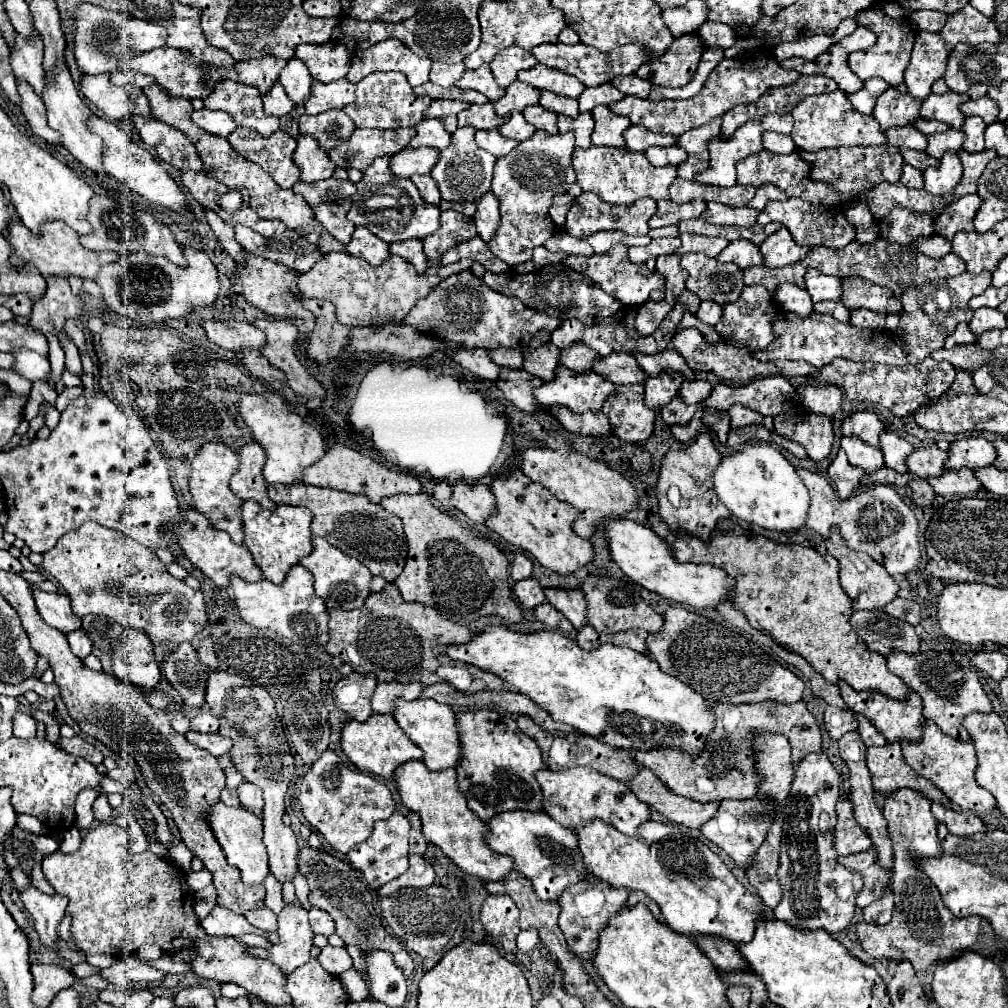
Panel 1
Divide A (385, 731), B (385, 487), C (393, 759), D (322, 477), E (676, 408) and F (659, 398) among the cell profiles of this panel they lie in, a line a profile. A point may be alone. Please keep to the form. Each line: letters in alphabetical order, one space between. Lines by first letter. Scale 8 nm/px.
A C
B D
E
F

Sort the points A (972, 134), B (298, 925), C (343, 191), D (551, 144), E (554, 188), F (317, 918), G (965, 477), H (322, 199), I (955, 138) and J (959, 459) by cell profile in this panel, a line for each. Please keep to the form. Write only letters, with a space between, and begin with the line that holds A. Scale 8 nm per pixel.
A
B
C H
D E
F
G
I
J

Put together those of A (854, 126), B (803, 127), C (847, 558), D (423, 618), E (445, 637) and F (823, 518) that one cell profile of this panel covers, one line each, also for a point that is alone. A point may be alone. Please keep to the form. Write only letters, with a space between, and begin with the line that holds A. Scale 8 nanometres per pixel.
A B
C
D E
F

